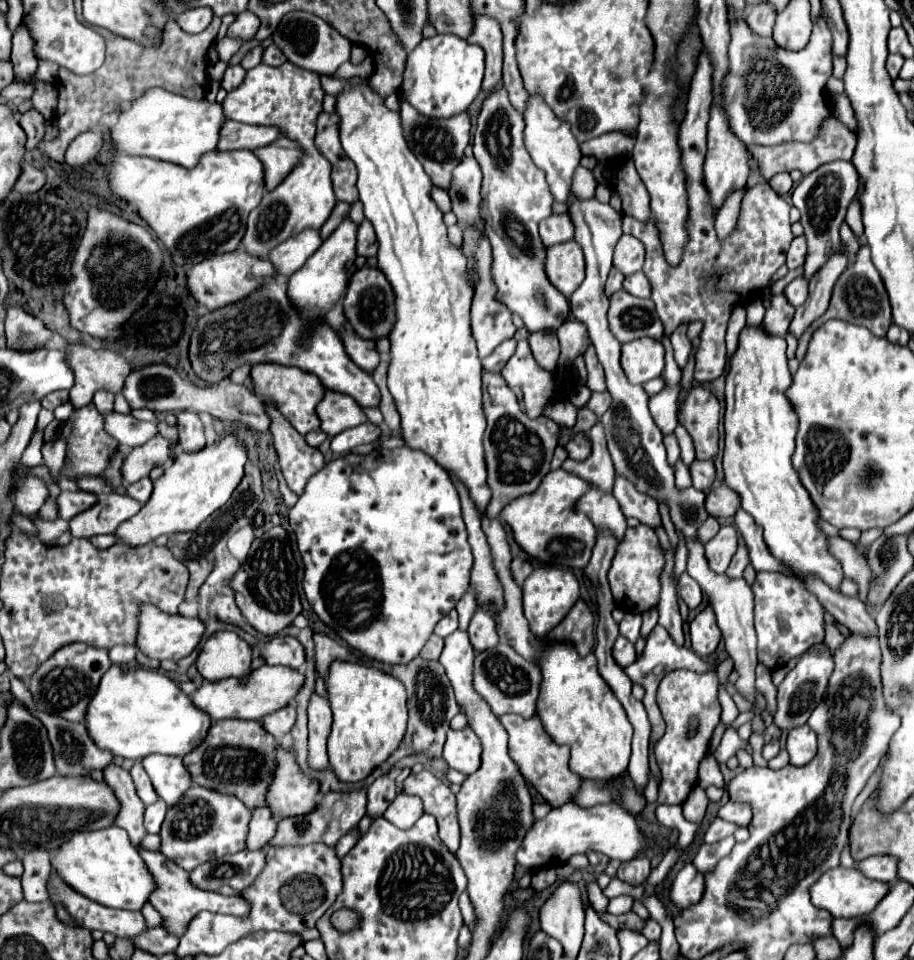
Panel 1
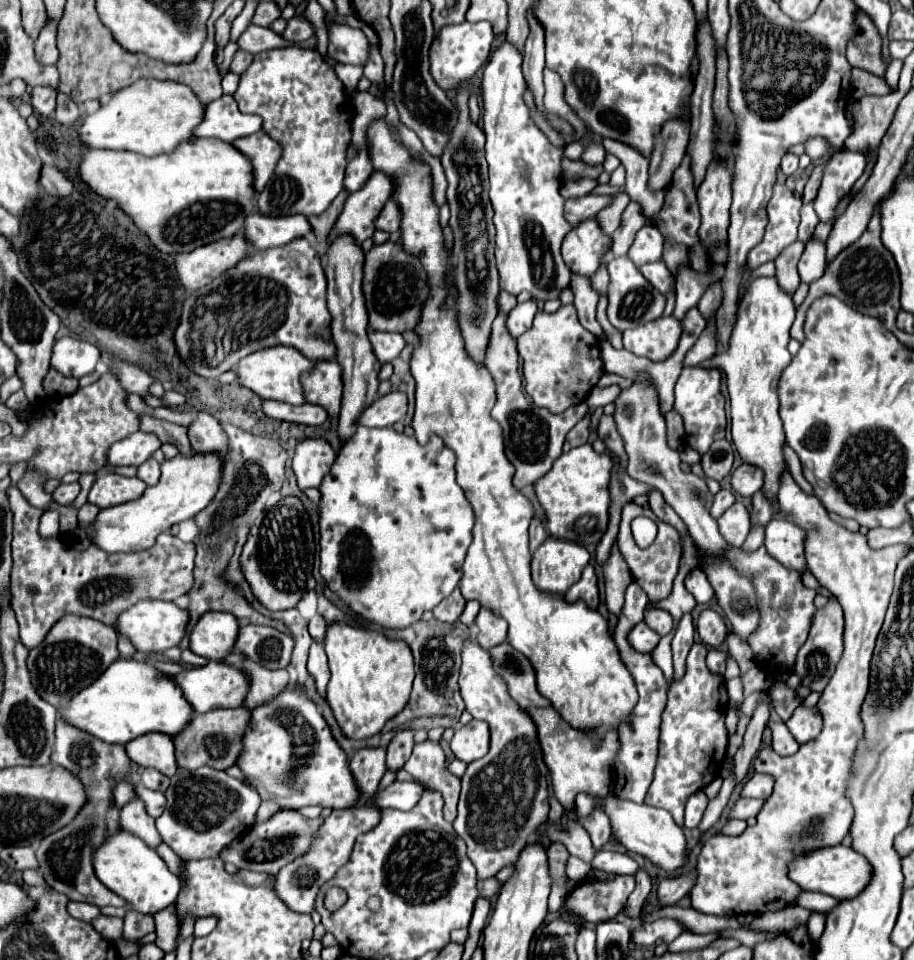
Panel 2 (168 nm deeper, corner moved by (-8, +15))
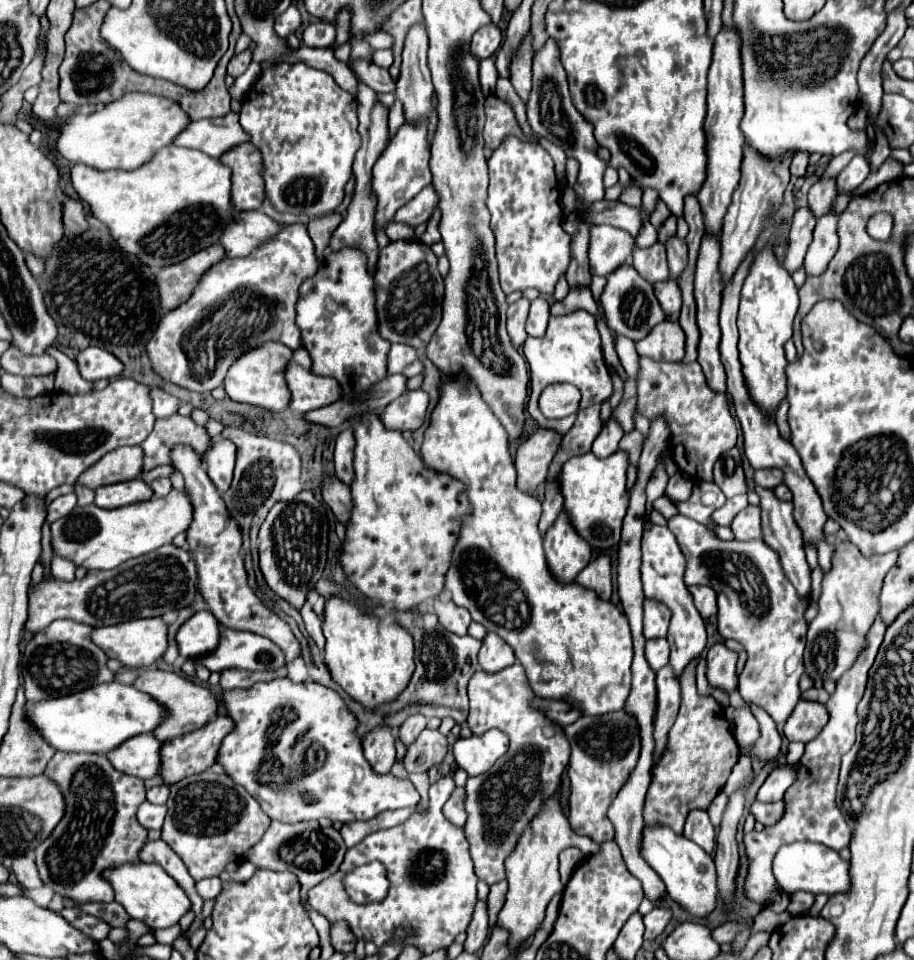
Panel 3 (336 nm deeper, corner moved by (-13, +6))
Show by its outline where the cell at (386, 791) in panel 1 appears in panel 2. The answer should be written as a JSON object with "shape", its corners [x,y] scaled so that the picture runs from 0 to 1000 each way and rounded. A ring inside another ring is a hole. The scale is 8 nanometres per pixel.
{"shape":[[[439,759],[432,764],[423,778],[423,801],[437,801],[445,793],[452,780],[452,761],[450,759]]]}

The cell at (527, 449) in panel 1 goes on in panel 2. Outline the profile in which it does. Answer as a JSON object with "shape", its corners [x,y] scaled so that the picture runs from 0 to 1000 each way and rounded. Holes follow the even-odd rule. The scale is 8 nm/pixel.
{"shape":[[[546,326],[544,332],[539,334],[531,382],[539,391],[542,405],[544,405],[544,418],[537,428],[537,434],[548,443],[553,453],[553,472],[563,486],[561,505],[566,509],[572,509],[574,505],[585,503],[590,497],[596,495],[596,491],[603,489],[605,480],[614,474],[618,453],[623,451],[625,445],[629,445],[631,439],[638,436],[638,432],[642,432],[644,424],[640,420],[633,420],[612,432],[605,432],[598,426],[592,426],[577,416],[577,411],[572,409],[572,397],[568,391],[568,378],[566,378],[568,374],[566,353],[559,351],[559,347],[555,347],[553,334],[555,334],[555,326]]]}

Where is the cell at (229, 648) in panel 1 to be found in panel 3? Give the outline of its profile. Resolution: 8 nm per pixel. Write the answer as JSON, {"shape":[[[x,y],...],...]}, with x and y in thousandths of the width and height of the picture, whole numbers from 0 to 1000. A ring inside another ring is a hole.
{"shape":[[[219,635],[199,650],[199,654],[193,660],[193,667],[199,685],[217,688],[239,675],[241,663],[243,654],[239,652],[234,640],[230,640],[230,635]]]}

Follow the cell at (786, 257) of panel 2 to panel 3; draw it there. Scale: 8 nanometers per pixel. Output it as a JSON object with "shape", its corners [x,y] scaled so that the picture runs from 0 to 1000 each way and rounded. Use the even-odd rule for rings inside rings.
{"shape":[[[877,215],[877,217],[871,219],[869,231],[867,231],[867,238],[864,238],[864,254],[860,258],[860,269],[856,273],[856,277],[858,277],[858,281],[862,285],[869,285],[871,281],[877,279],[882,260],[884,260],[884,256],[888,252],[891,233],[893,233],[893,229],[886,223],[884,215]]]}

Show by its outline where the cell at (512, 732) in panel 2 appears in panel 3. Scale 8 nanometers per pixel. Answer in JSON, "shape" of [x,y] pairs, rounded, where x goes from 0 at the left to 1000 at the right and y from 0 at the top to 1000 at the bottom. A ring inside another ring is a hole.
{"shape":[[[560,692],[540,702],[530,698],[519,700],[512,710],[512,727],[512,756],[519,765],[545,758],[558,769],[556,783],[543,792],[540,800],[532,806],[514,808],[510,815],[512,854],[508,858],[508,869],[514,879],[521,913],[538,923],[554,915],[551,896],[562,888],[573,865],[595,842],[595,835],[611,823],[613,808],[621,796],[624,777],[611,754],[597,750],[595,744],[578,735],[584,721],[569,692]]]}

